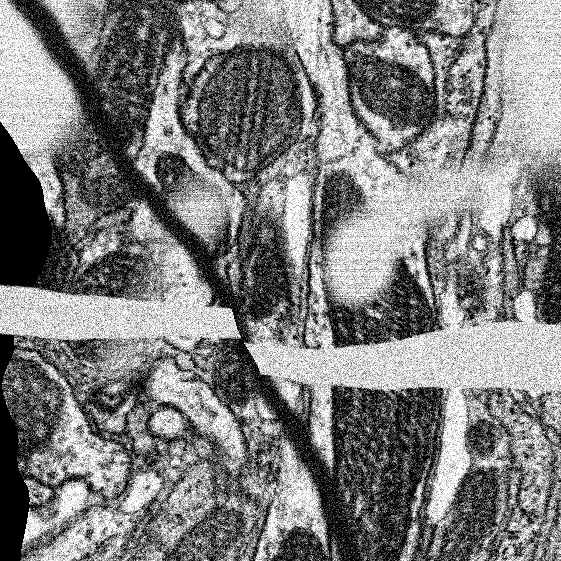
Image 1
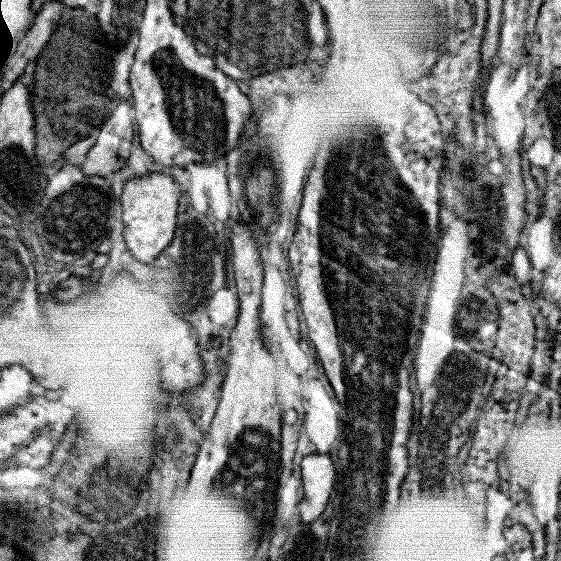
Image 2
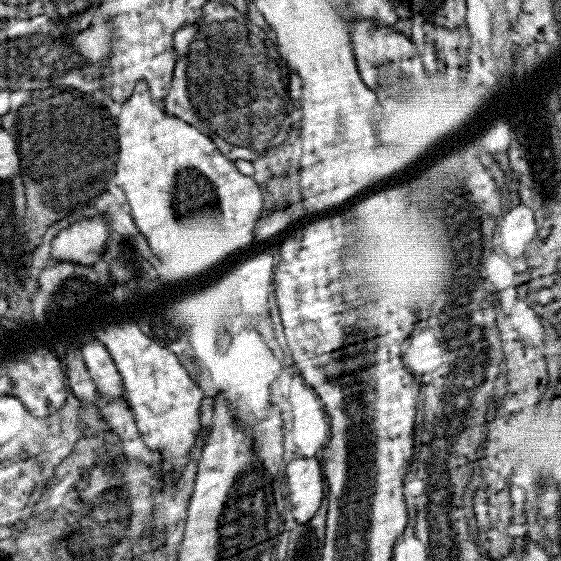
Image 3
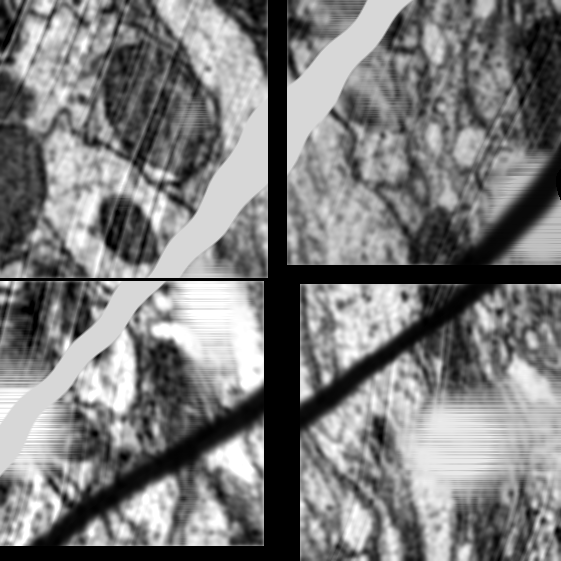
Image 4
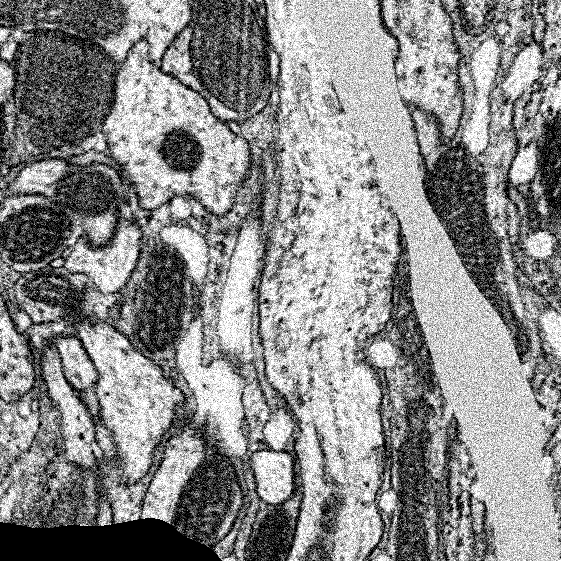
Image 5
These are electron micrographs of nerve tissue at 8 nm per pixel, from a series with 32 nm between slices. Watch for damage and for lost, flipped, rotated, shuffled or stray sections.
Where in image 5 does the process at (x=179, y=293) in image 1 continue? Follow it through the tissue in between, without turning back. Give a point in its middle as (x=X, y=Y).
(x=109, y=267)

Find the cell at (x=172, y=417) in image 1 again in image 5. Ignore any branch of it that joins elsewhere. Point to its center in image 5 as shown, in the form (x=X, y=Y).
(x=79, y=370)

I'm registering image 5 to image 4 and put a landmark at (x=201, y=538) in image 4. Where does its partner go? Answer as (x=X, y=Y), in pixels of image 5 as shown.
(x=177, y=454)

